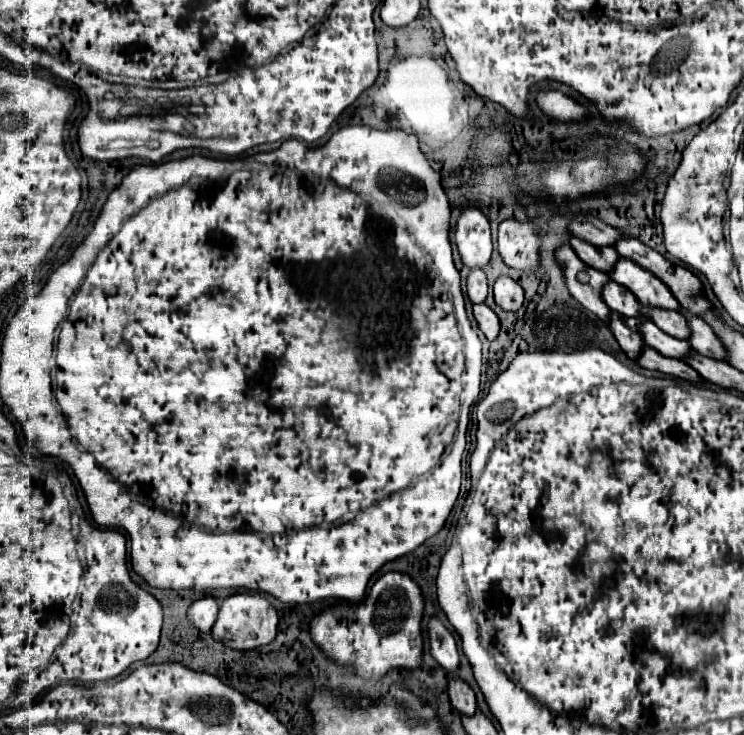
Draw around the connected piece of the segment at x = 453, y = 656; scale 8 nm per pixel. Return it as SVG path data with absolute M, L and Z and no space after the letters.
M438 620L430 622L428 632L430 632L430 652L432 652L434 660L446 672L456 672L460 668L460 658L458 658L458 648L456 648L454 636Z

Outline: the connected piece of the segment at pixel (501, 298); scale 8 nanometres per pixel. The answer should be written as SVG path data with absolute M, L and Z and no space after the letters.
M500 276L494 284L494 298L502 310L516 312L524 302L524 290L508 276Z

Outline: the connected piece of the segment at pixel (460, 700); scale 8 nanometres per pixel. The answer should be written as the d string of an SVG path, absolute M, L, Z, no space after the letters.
M452 678L450 686L448 686L448 694L450 694L450 702L454 706L454 710L458 710L464 716L470 716L476 712L476 698L472 688L460 680L460 678Z

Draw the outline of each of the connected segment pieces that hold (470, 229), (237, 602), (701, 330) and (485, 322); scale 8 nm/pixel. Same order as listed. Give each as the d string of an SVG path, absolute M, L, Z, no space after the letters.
M466 208L456 224L456 246L468 268L484 268L492 256L492 236L486 216L476 208Z
M234 594L222 602L218 620L214 622L212 628L212 638L234 650L252 650L272 642L276 636L276 628L278 628L278 614L276 608L266 598L252 594Z
M688 318L688 326L692 330L692 336L690 336L690 346L706 356L706 358L714 358L714 360L728 360L728 350L726 346L722 344L722 340L718 338L716 332L712 332L712 328L700 320L700 318Z
M474 304L474 318L476 318L478 328L482 330L482 334L492 342L500 332L498 316L486 304Z

